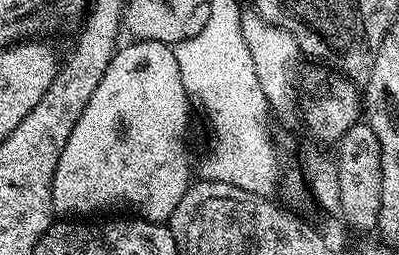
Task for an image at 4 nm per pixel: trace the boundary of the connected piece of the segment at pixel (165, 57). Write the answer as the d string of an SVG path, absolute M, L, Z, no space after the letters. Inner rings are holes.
M133 40L129 45L118 47L113 53L113 62L107 74L103 74L103 82L95 86L95 94L91 102L87 102L87 110L75 122L75 130L71 130L71 138L67 138L67 146L63 146L63 154L59 158L59 166L55 166L53 175L53 211L65 218L89 218L92 212L109 212L114 208L117 214L132 214L142 220L150 220L156 224L165 224L175 214L175 206L179 206L183 194L189 188L189 152L185 149L185 131L189 128L189 108L191 101L183 86L183 78L179 74L179 62L176 51L170 45L154 40Z

